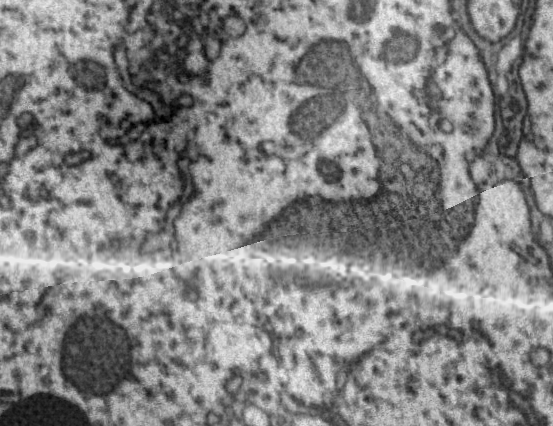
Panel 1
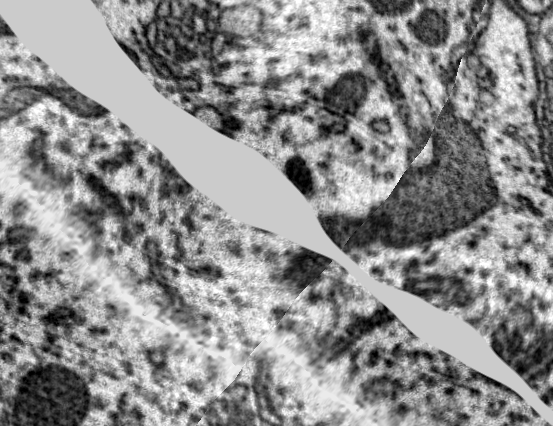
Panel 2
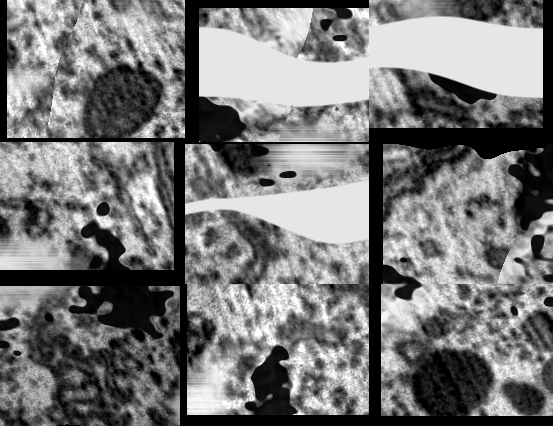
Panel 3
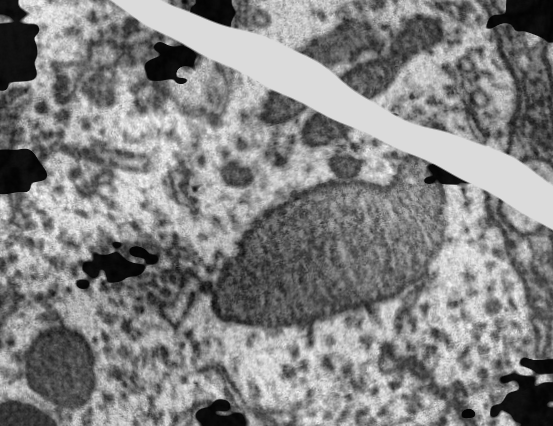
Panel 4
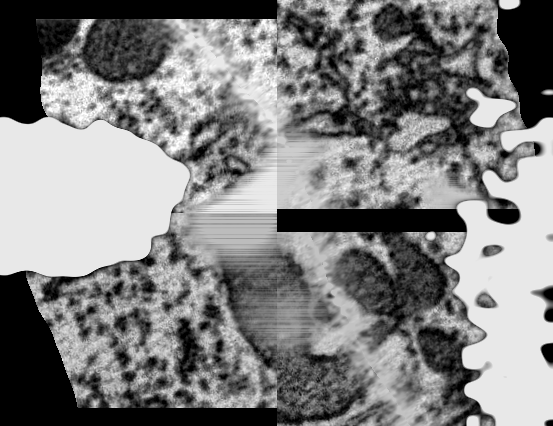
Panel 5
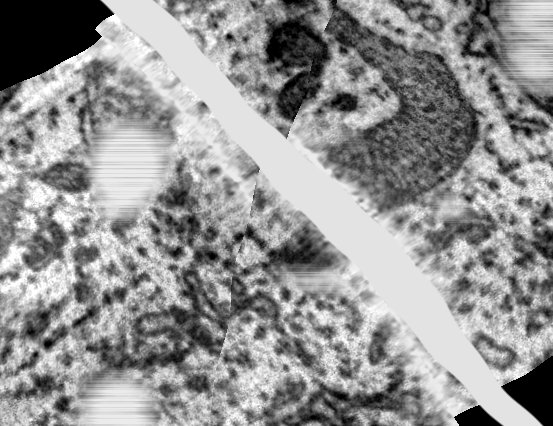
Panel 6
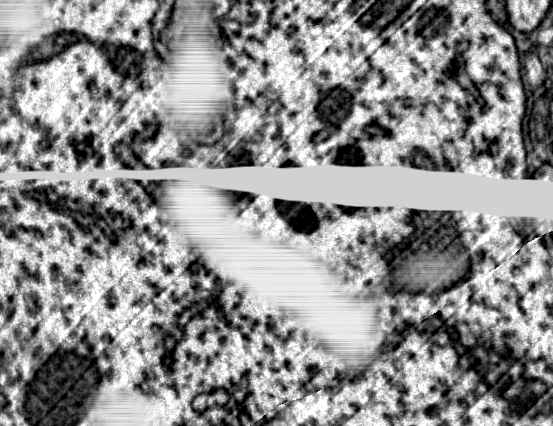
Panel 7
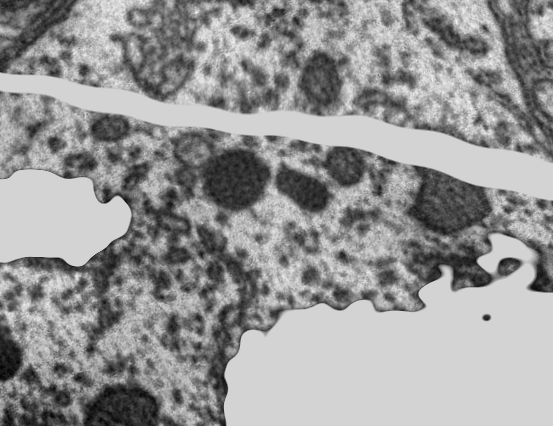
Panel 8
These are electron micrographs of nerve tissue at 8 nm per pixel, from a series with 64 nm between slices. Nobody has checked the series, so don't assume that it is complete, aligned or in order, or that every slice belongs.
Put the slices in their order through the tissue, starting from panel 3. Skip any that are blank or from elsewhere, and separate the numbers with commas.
3, 8, 7, 2, 6, 1, 5, 4

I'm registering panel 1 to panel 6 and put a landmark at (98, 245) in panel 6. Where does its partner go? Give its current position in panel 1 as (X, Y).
(88, 151)

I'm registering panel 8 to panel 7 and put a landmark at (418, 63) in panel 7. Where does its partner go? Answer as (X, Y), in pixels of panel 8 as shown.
(387, 11)

